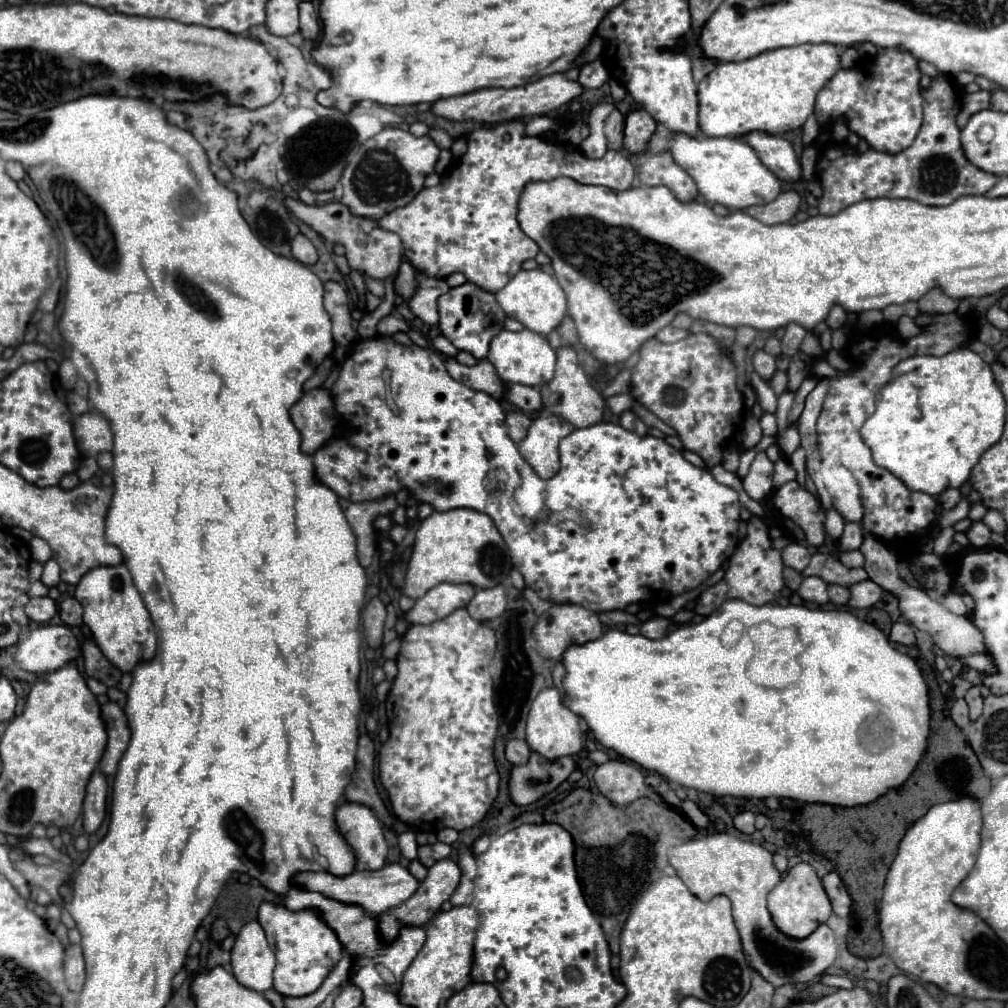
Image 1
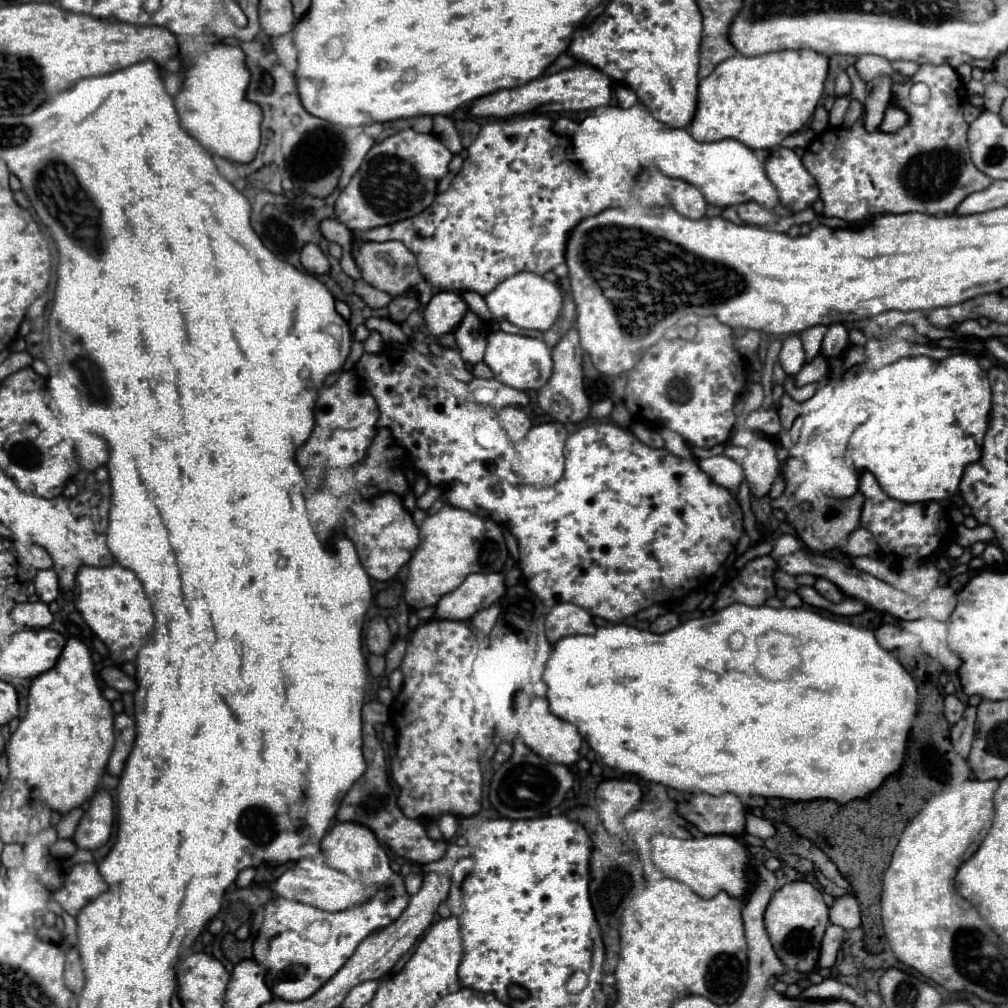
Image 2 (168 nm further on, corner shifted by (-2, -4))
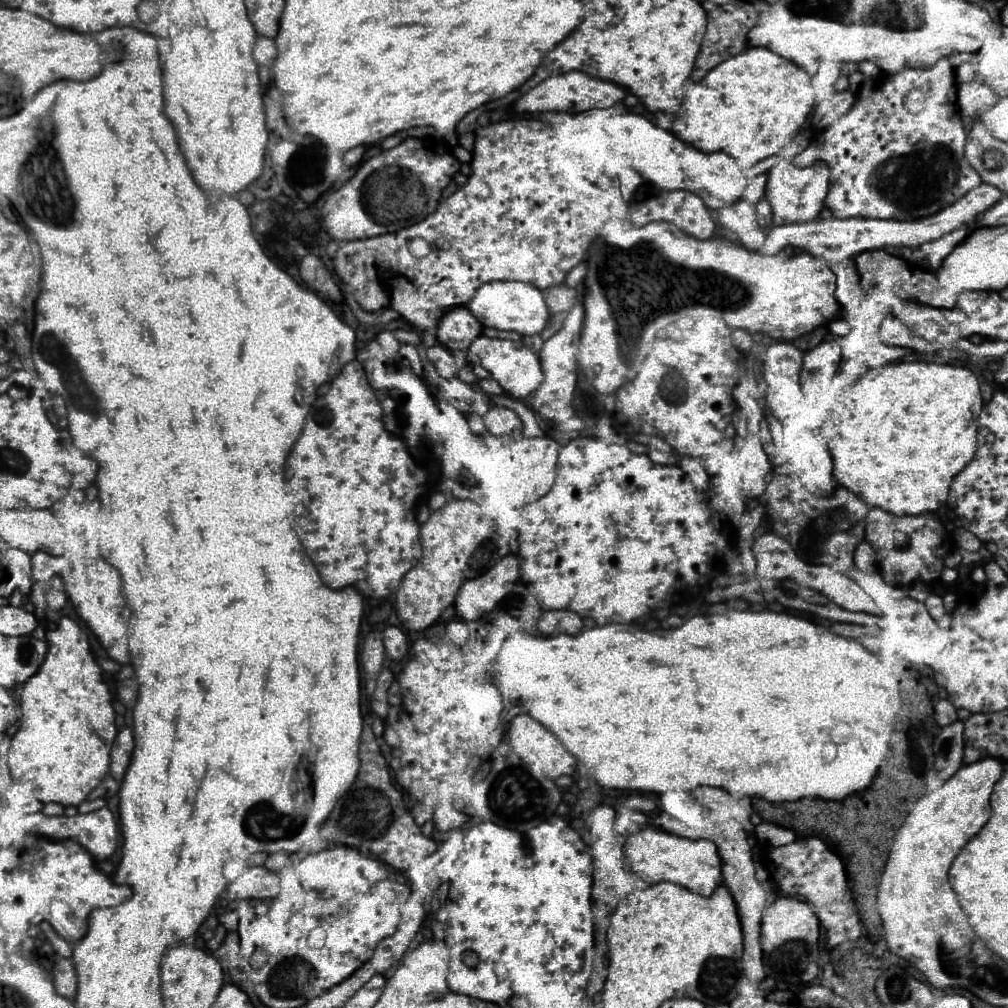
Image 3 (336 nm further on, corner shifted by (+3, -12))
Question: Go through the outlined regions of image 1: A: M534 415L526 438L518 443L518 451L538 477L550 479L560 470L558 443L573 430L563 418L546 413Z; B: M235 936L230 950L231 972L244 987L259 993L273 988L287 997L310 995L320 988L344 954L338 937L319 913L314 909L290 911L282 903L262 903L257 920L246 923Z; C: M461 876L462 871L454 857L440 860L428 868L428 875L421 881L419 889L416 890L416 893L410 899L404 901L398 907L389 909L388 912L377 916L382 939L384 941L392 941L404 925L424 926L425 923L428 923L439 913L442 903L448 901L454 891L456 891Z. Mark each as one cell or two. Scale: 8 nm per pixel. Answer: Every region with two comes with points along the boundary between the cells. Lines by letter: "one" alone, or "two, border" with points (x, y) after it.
A: one
B: two, border (257, 919), (275, 956), (276, 963), (272, 972), (273, 987)
C: one

